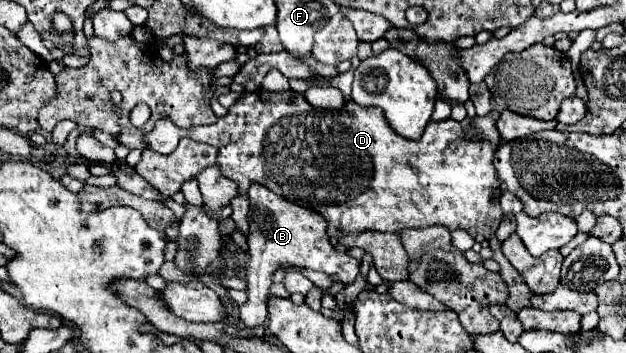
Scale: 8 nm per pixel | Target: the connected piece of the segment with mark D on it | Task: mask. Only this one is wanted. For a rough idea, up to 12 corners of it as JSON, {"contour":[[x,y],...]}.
{"contour":[[243,93],[213,125],[163,119],[217,165],[321,213],[329,237],[495,235],[485,117],[403,139],[375,107]]}

